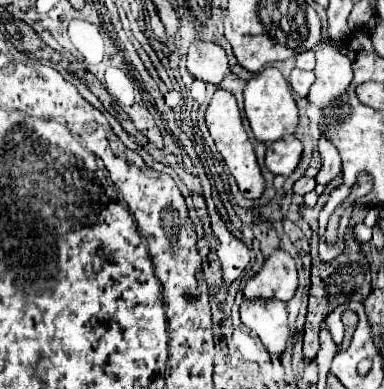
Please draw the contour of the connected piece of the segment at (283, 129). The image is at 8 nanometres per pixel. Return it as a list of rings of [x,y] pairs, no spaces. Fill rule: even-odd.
[[[274,67],[260,71],[248,81],[244,89],[244,111],[246,111],[254,137],[264,143],[272,143],[286,135],[294,135],[296,125],[298,125],[298,107],[290,91],[290,85],[284,79],[284,75]]]

